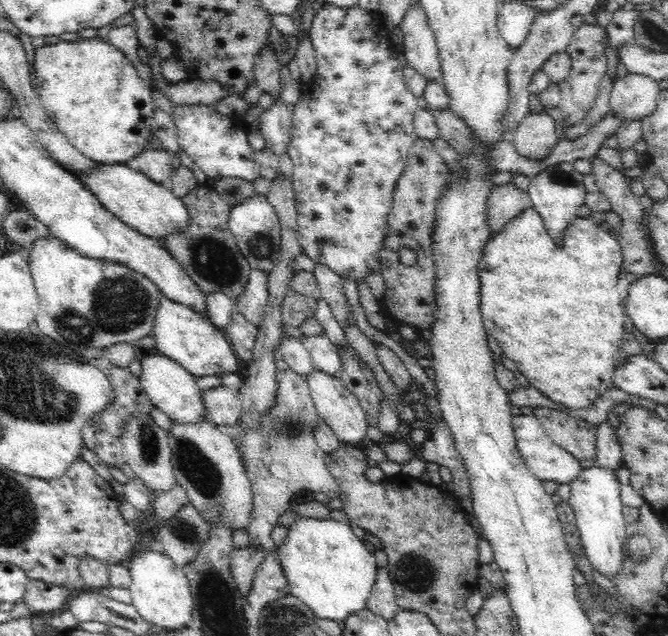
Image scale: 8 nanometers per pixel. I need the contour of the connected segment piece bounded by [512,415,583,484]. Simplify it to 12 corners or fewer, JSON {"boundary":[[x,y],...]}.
{"boundary":[[514,415],[515,444],[542,482],[570,484],[583,468],[536,415]]}

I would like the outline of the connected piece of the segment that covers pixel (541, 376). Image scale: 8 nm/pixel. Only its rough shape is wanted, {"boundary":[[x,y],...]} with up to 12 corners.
{"boundary":[[573,163],[481,250],[483,328],[562,408],[615,387],[613,232]]}

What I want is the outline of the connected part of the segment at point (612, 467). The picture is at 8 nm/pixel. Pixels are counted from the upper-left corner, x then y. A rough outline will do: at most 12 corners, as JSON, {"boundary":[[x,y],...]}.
{"boundary":[[606,422],[595,434],[595,465],[615,474],[622,466],[616,430]]}

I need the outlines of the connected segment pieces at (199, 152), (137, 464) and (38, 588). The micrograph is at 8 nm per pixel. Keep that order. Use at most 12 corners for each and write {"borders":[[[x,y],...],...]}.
{"borders":[[[211,106],[173,114],[184,154],[210,178],[261,176],[246,138]],[[150,415],[127,424],[124,455],[152,493],[177,485],[167,433]],[[29,580],[22,596],[30,612],[67,607],[68,590]]]}

